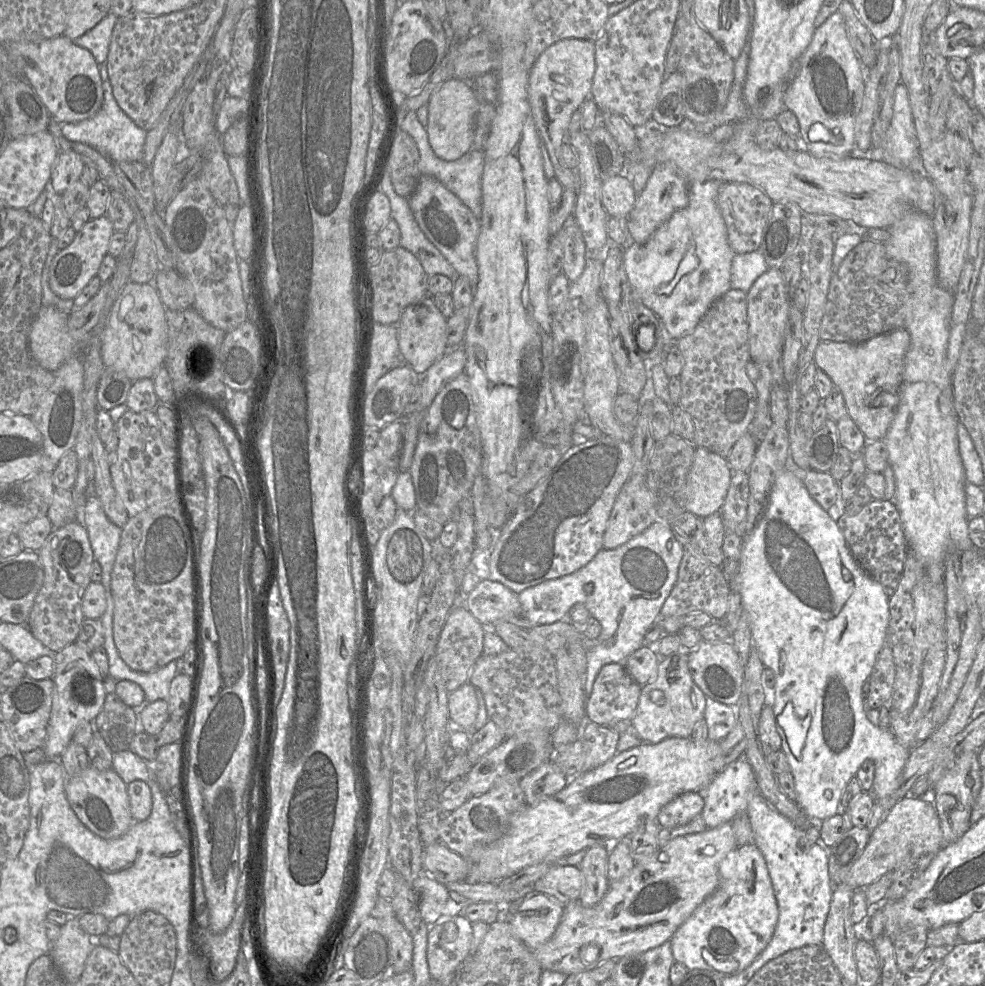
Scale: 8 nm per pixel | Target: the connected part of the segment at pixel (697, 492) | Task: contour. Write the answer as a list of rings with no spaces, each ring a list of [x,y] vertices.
[[[696,447],[685,488],[687,512],[701,519],[720,513],[732,474],[733,470],[727,458],[705,448]]]

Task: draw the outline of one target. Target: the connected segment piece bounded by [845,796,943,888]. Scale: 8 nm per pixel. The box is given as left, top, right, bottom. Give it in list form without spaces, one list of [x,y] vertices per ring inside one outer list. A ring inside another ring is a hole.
[[[926,797],[902,798],[871,832],[861,856],[845,876],[851,888],[866,888],[880,876],[927,854],[935,854],[943,847],[943,835],[934,806]]]

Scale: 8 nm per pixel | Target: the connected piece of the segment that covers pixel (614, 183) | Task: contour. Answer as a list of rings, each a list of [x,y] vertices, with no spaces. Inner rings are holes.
[[[616,175],[602,186],[602,204],[610,217],[627,217],[634,208],[638,194],[625,175]]]

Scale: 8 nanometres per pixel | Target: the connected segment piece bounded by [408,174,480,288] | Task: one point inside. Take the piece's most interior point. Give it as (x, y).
(447, 222)

